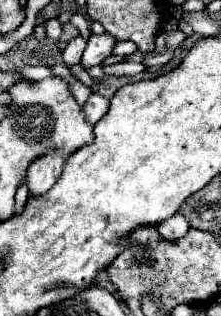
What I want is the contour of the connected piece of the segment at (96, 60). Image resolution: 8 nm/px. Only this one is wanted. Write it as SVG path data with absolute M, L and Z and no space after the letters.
M108 33L92 35L90 41L88 41L88 45L86 45L86 51L84 51L84 55L82 55L84 67L100 65L106 57L112 55L114 45L116 45L116 37L110 37Z

